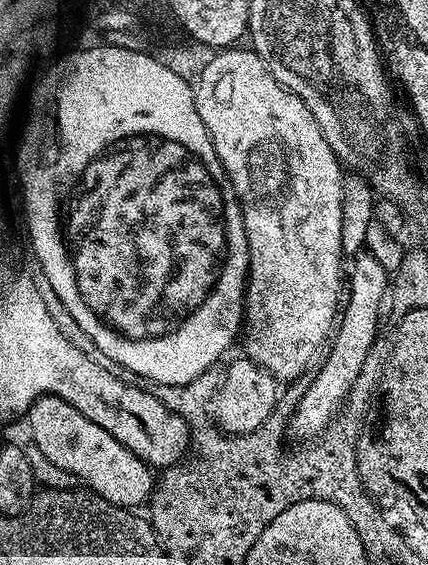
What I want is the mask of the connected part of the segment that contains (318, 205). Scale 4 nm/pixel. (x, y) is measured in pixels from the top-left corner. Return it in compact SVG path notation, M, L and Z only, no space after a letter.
M223 48L212 53L205 72L197 81L195 90L195 103L201 112L201 120L211 136L216 154L223 162L236 196L243 207L244 228L248 238L248 278L246 291L246 310L243 314L243 325L241 327L242 337L247 337L246 357L265 368L280 383L291 382L299 378L307 370L307 365L315 358L319 349L324 349L325 343L332 337L333 327L337 322L337 315L341 310L341 290L339 285L345 282L345 266L343 261L345 255L341 248L341 204L343 203L343 179L345 177L344 167L341 165L335 153L329 148L327 138L322 135L317 120L310 114L305 102L299 99L280 84L271 75L265 60L254 49L239 50L243 48Z

